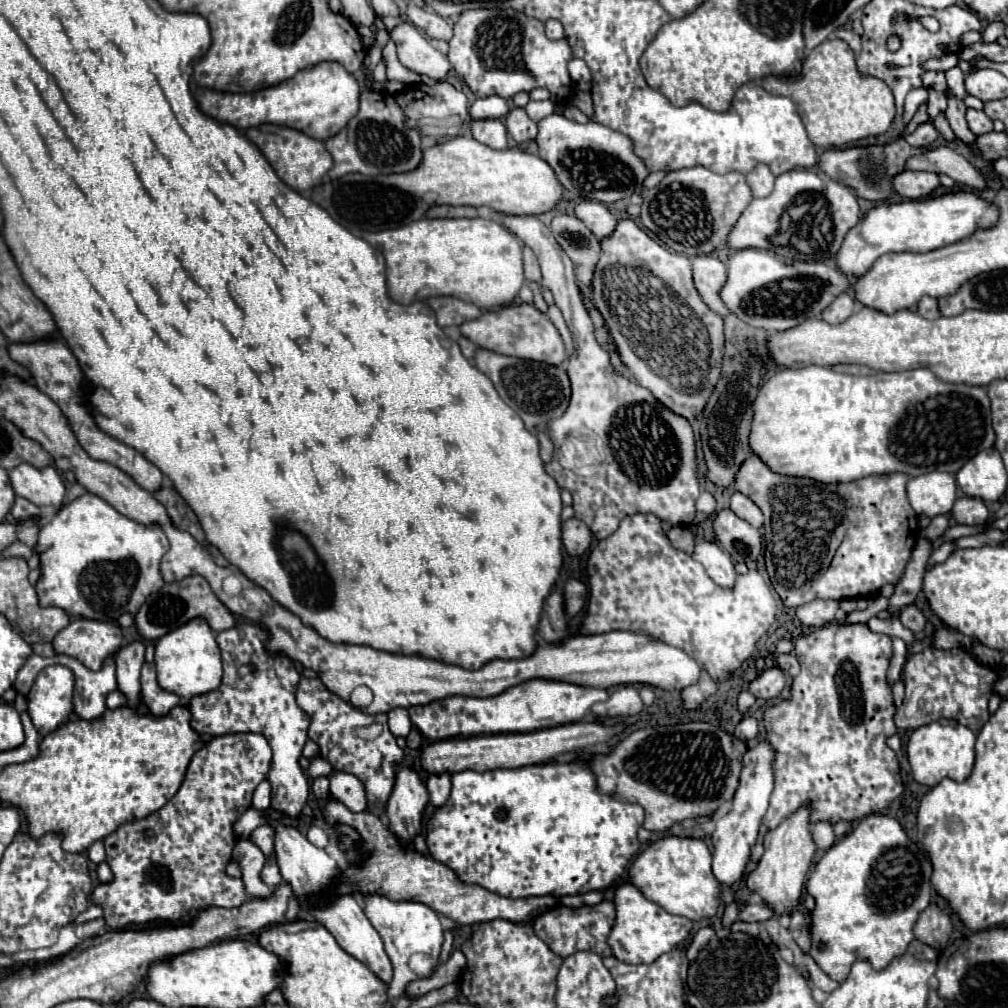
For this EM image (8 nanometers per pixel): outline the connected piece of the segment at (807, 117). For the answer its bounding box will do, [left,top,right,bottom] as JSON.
[763,40,895,150]

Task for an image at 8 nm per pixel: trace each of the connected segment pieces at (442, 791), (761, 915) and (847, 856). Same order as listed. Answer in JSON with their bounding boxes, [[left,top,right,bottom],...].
[[427,772,451,806],[739,902,775,922],[805,814,931,982]]

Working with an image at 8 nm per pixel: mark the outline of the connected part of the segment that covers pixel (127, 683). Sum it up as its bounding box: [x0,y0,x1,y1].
[115,640,145,706]

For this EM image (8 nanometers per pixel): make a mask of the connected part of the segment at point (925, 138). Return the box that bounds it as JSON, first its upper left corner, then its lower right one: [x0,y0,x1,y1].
[905,122,933,148]

